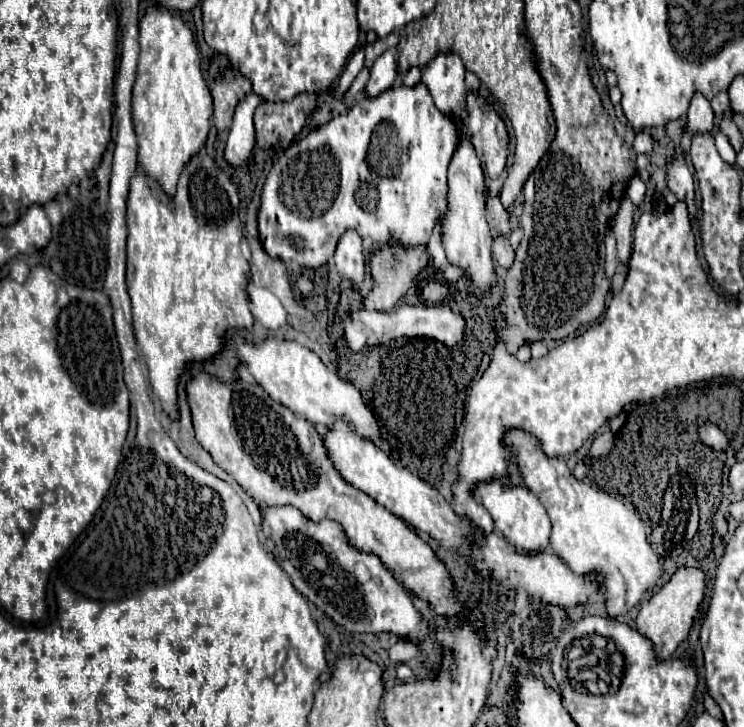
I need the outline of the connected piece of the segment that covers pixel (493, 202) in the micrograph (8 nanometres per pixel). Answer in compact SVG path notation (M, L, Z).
M493 195L487 199L487 223L491 227L493 237L509 237L509 233L511 233L509 215L503 209L501 201Z

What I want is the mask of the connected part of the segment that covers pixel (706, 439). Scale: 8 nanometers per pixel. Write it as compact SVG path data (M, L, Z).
M707 423L705 427L701 427L701 441L709 447L713 447L715 451L724 451L727 449L727 437L725 433L717 427L717 425L711 425Z

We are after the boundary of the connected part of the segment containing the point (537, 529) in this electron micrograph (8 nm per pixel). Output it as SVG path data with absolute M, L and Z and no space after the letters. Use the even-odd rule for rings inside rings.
M499 481L491 483L479 483L475 487L475 499L493 515L495 527L505 535L507 541L513 543L517 553L525 555L537 555L539 551L545 551L549 547L549 533L551 533L551 521L537 499L535 493L531 493L527 487L503 487Z

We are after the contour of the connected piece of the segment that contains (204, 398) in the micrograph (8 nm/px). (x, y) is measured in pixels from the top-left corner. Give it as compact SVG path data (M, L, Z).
M205 371L193 375L191 381L187 383L185 391L187 391L189 407L191 407L193 429L195 429L197 441L201 443L201 447L205 451L209 451L213 461L223 471L233 475L233 479L257 503L265 503L269 507L293 505L305 517L313 519L313 521L331 519L331 521L341 523L351 545L355 545L361 551L375 553L383 561L383 565L397 577L397 581L403 583L405 589L413 591L417 597L429 601L433 605L435 613L453 617L453 615L459 615L463 611L461 603L457 603L453 581L451 581L445 565L435 557L433 549L423 539L419 539L407 527L407 523L403 519L391 515L385 507L377 505L367 493L355 489L353 485L347 485L341 479L341 475L333 469L331 461L327 459L321 437L319 437L317 429L313 427L313 423L297 417L291 409L287 409L285 405L281 405L277 401L273 405L273 399L259 385L257 385L257 399L237 399L233 395L233 387L227 387L227 383L221 383L217 377L213 377L211 373L205 373Z

